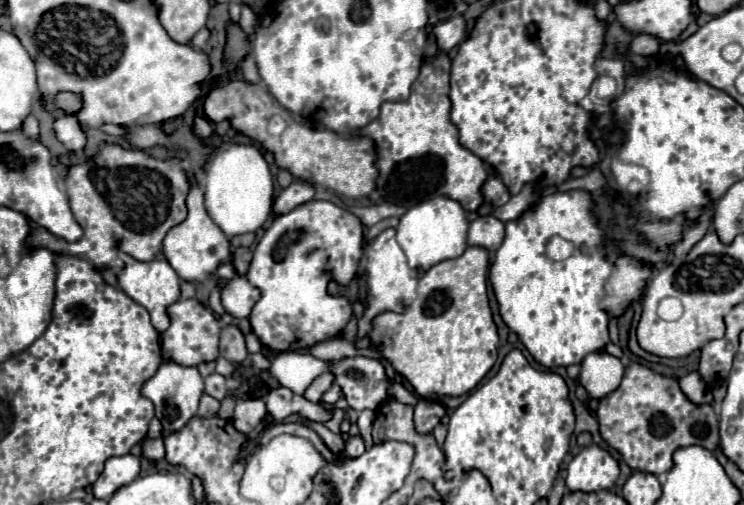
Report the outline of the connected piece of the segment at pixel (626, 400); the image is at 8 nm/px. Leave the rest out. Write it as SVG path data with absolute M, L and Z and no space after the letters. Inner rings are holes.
M644 365L626 369L616 391L600 399L596 409L600 433L610 447L618 449L634 471L664 475L674 467L674 451L680 447L702 445L708 451L720 447L718 419L712 405L692 403L680 389L678 379L654 373Z

